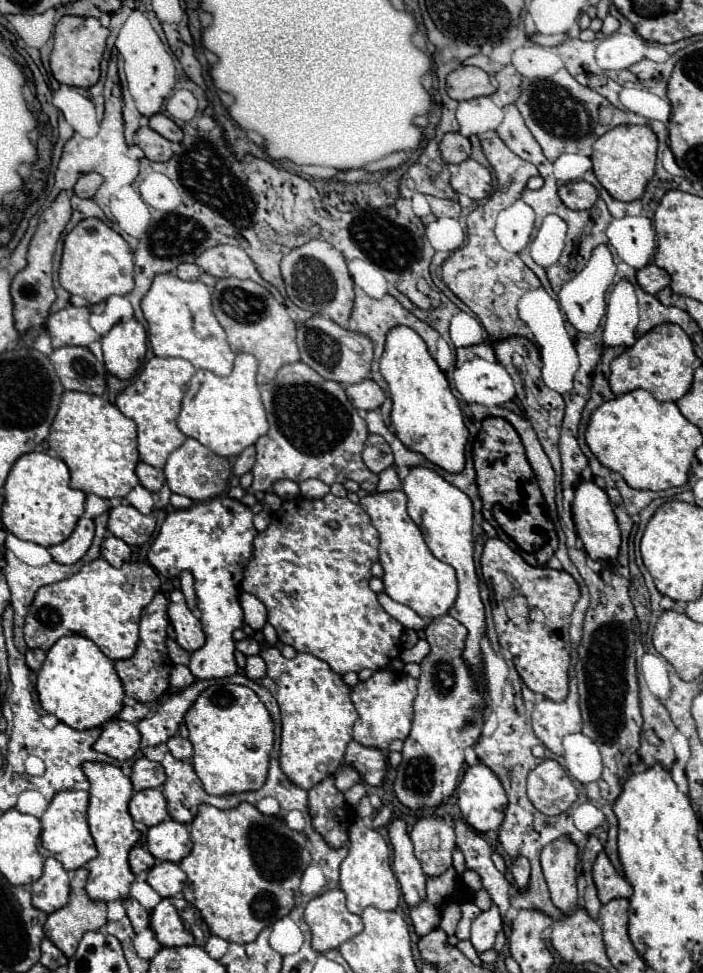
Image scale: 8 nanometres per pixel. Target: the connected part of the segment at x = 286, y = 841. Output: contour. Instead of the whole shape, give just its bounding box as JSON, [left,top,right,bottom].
[179,803,311,943]

